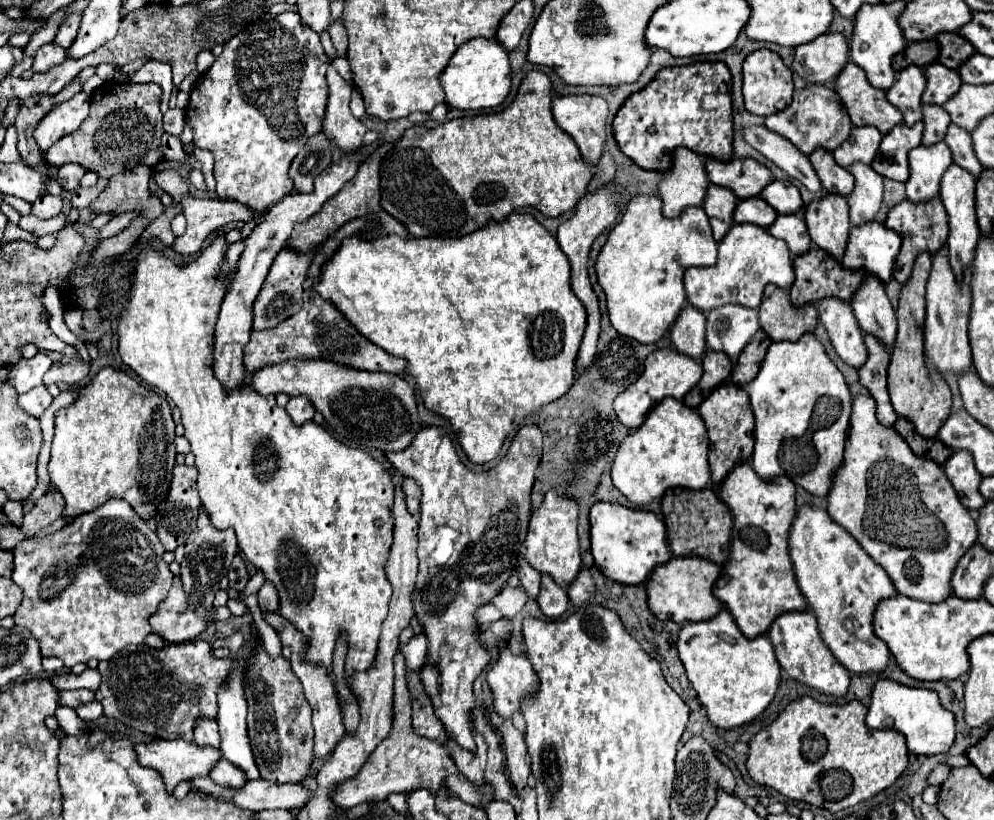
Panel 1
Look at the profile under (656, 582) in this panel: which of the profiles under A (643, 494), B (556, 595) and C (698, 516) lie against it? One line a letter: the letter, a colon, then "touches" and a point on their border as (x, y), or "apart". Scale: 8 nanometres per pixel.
A: apart
B: apart
C: touches (699, 557)

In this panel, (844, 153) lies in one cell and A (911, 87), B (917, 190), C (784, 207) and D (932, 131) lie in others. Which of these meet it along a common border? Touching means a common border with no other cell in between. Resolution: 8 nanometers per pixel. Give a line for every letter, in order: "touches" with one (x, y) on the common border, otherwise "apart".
A: apart
B: apart
C: apart
D: apart

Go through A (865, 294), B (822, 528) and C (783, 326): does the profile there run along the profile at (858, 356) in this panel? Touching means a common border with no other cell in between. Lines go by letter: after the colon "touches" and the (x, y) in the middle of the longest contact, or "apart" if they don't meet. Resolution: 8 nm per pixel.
A: touches (856, 319)
B: apart
C: touches (817, 313)

